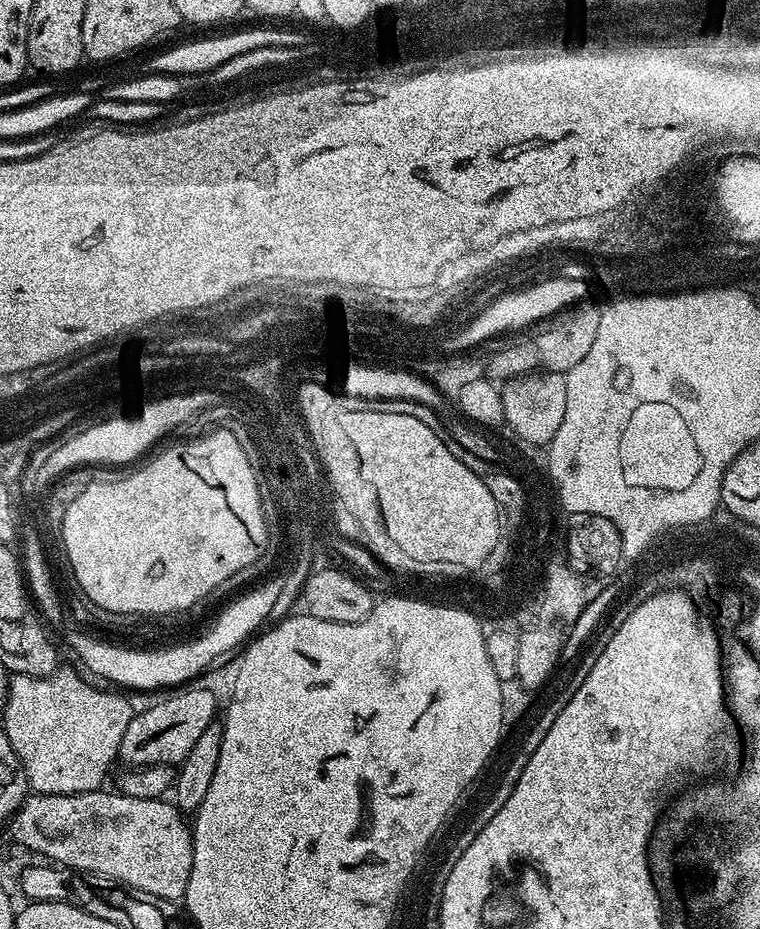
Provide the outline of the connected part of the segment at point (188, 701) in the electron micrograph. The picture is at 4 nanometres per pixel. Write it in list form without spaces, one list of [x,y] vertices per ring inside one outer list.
[[[196,686],[185,687],[177,691],[180,692],[177,696],[172,696],[169,700],[160,700],[153,708],[148,708],[145,712],[137,711],[133,715],[130,726],[126,726],[126,734],[122,734],[119,759],[125,760],[125,765],[170,764],[179,766],[190,754],[190,750],[194,750],[194,742],[198,742],[198,737],[205,732],[206,726],[210,726],[217,719],[218,708],[216,712],[216,696],[210,689],[192,687]]]

